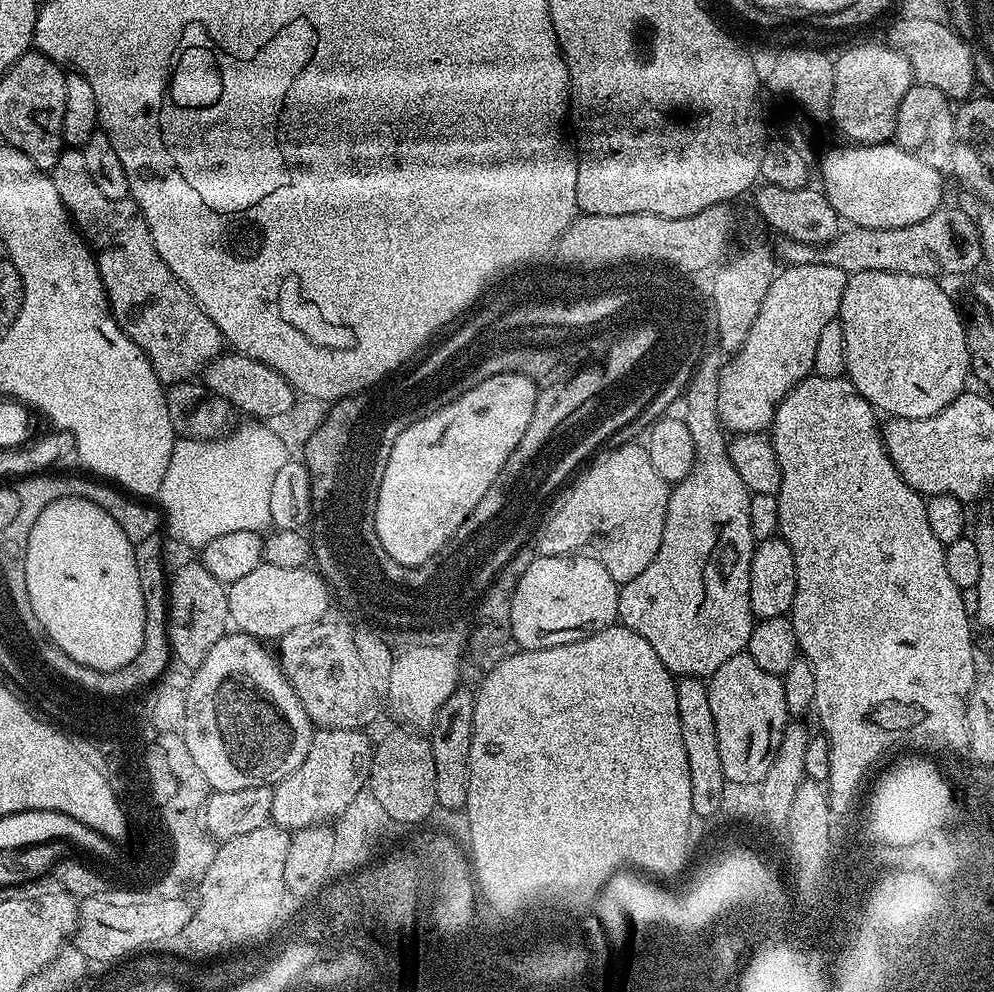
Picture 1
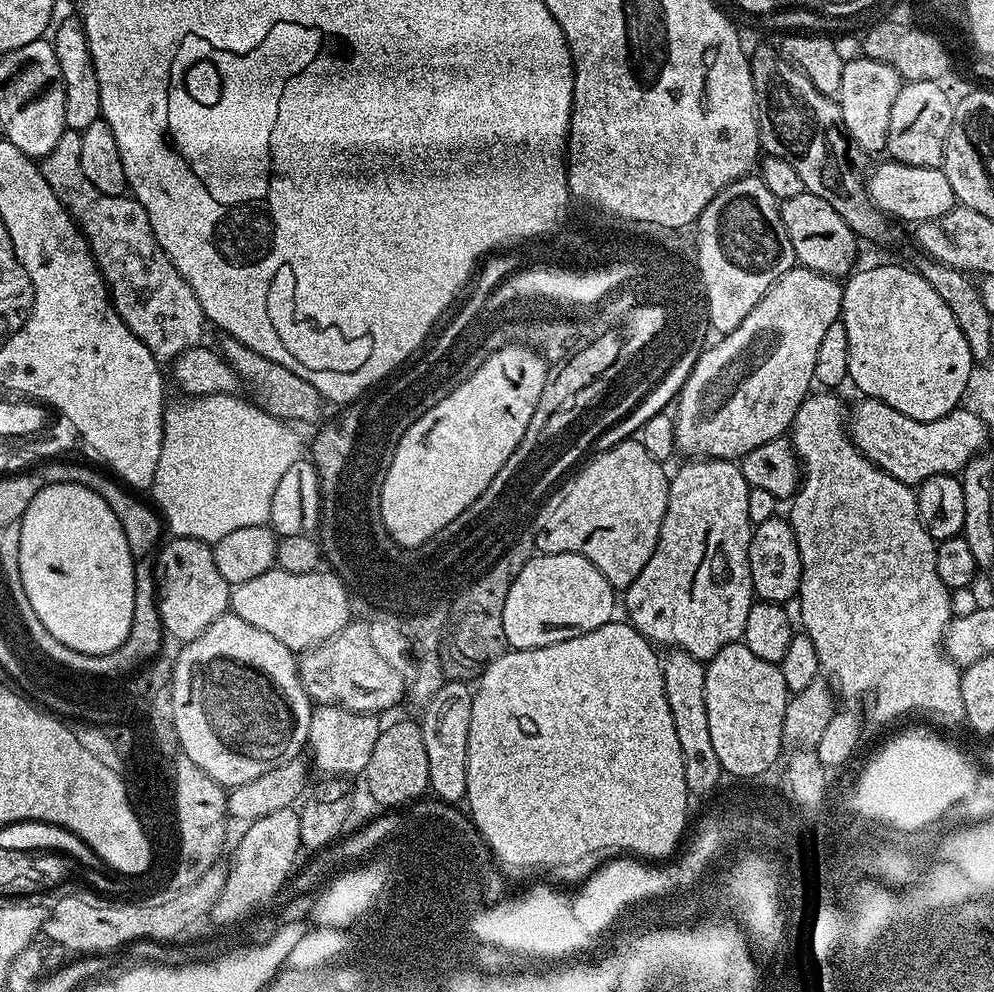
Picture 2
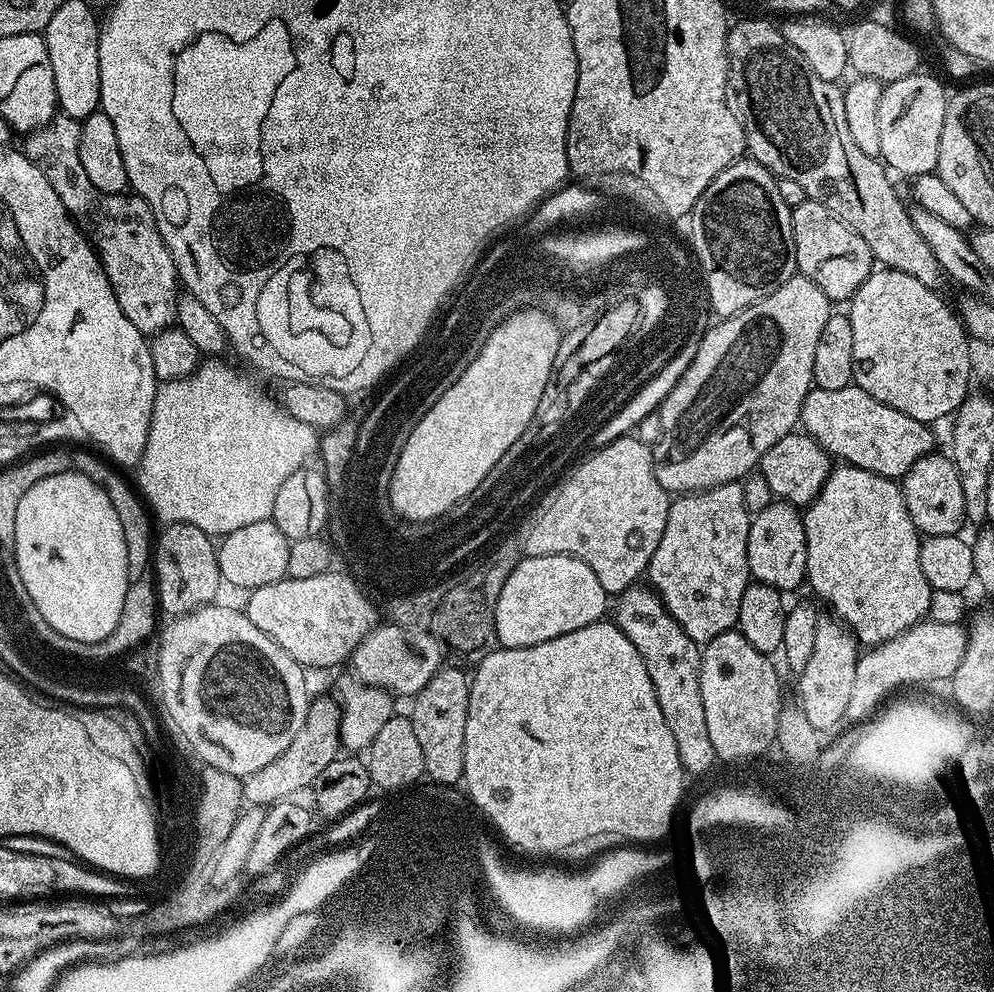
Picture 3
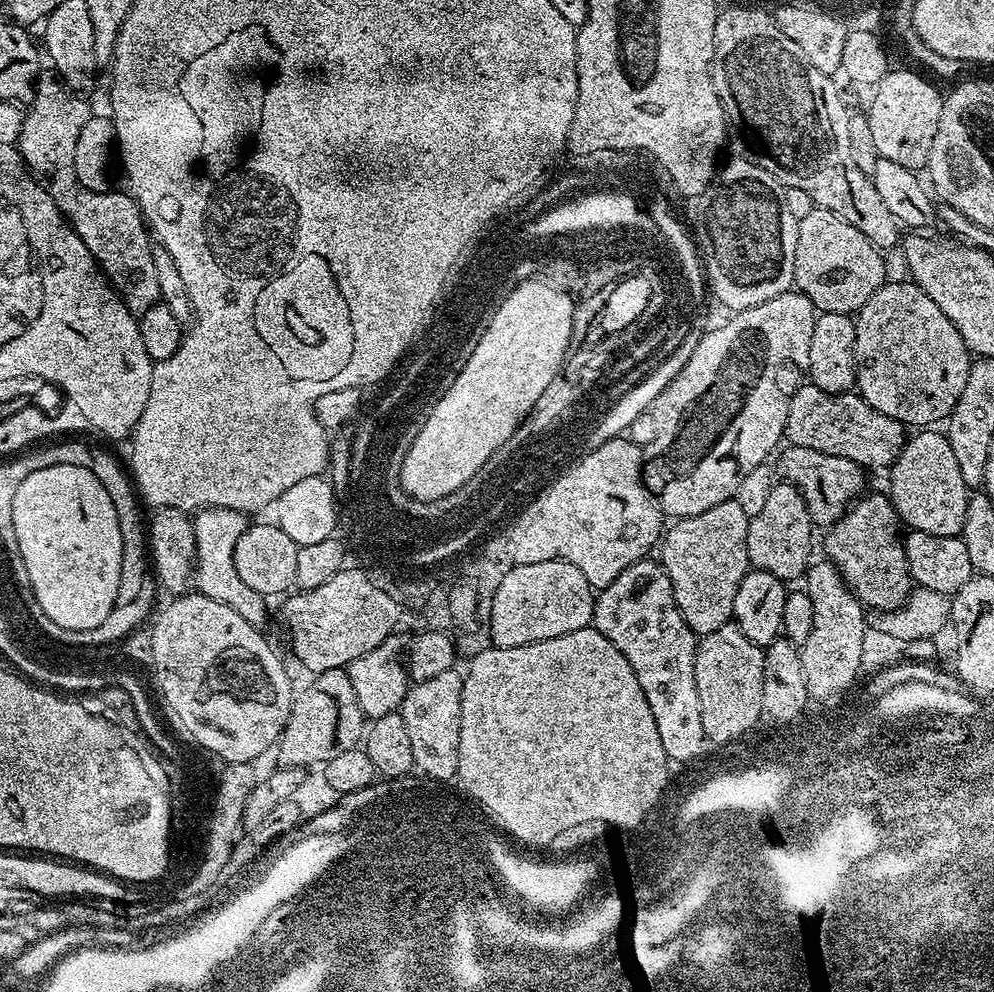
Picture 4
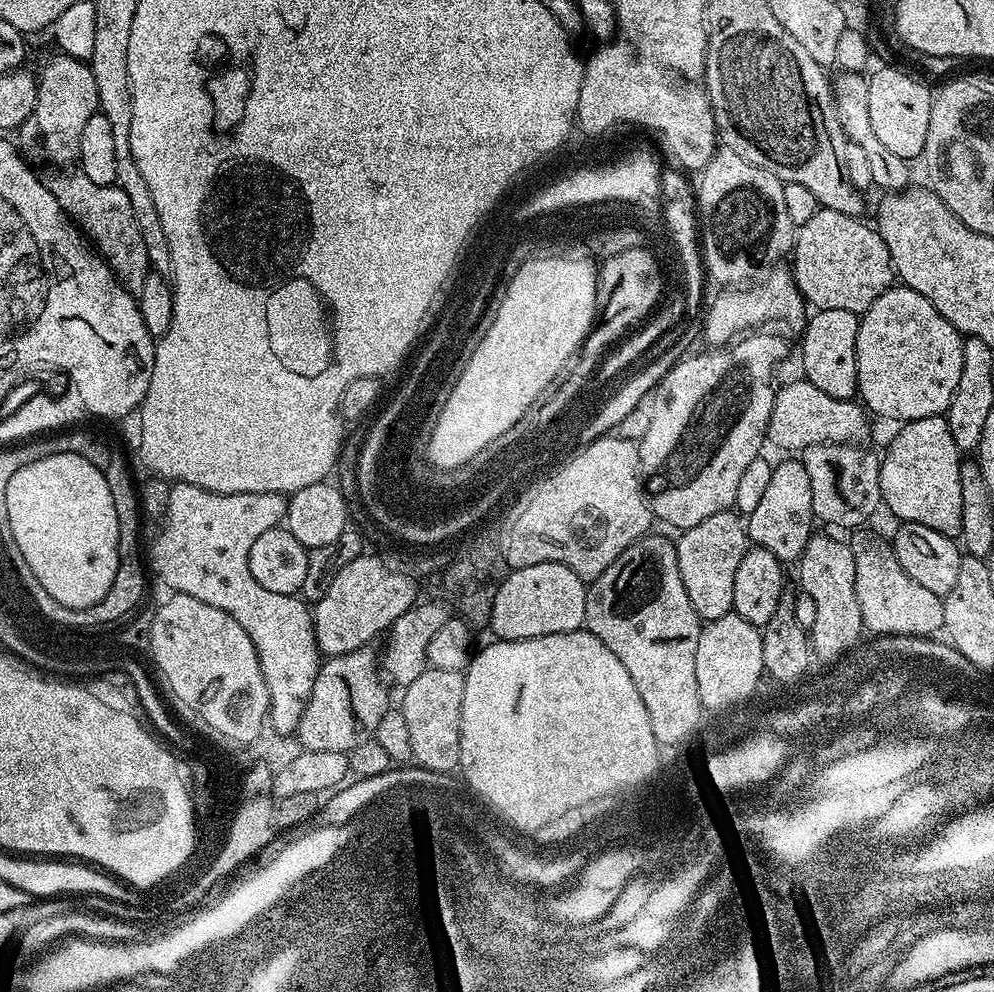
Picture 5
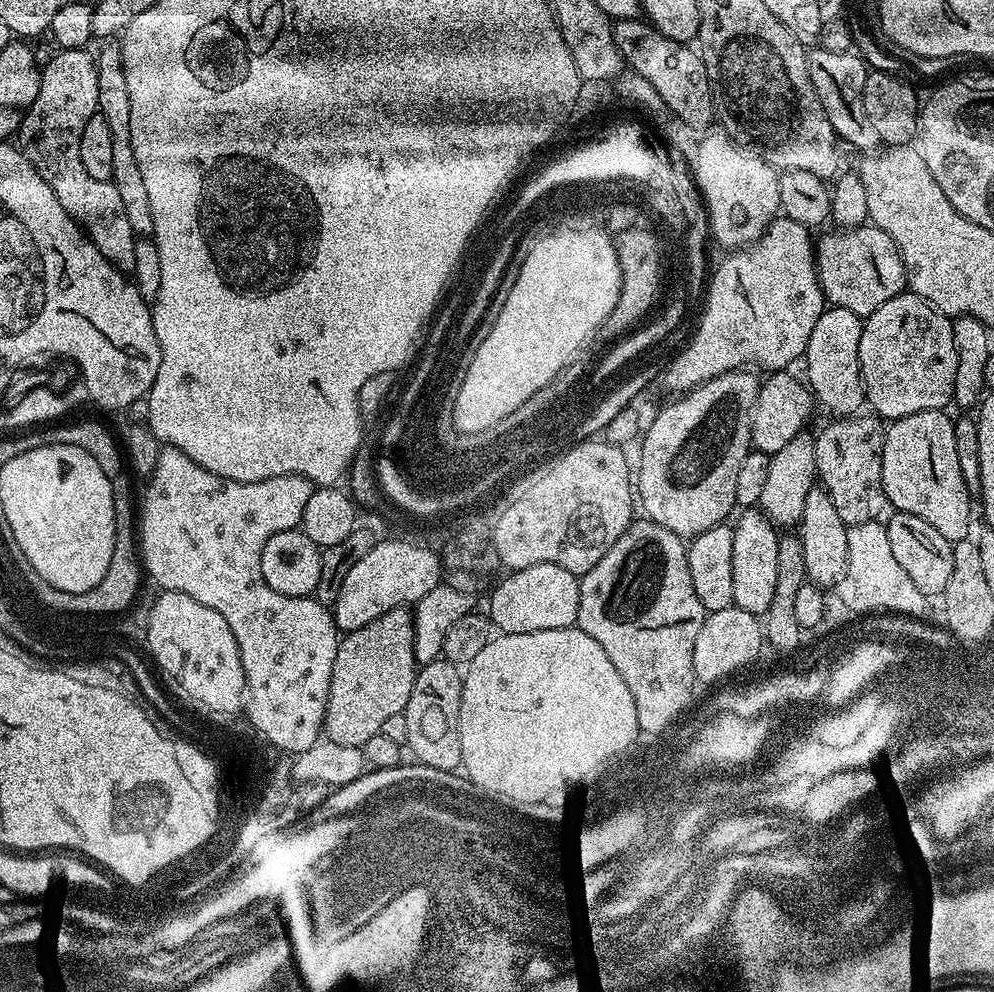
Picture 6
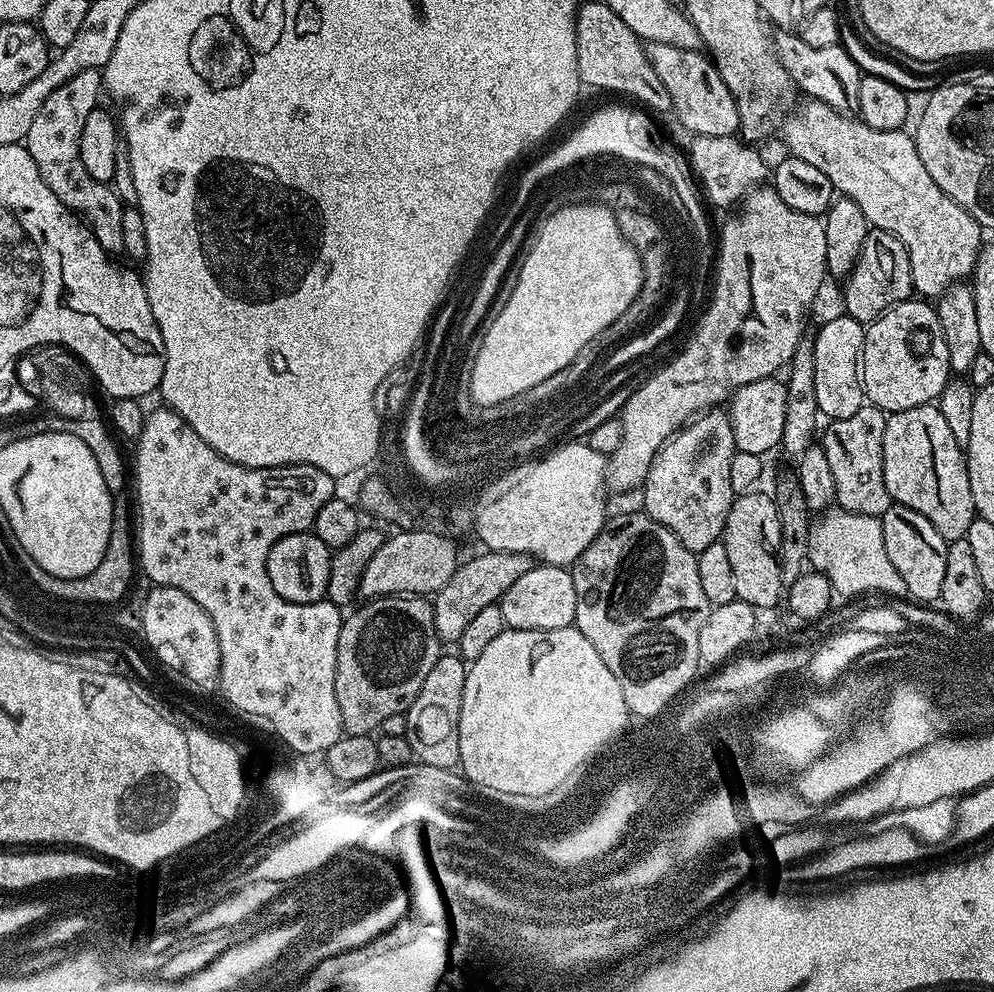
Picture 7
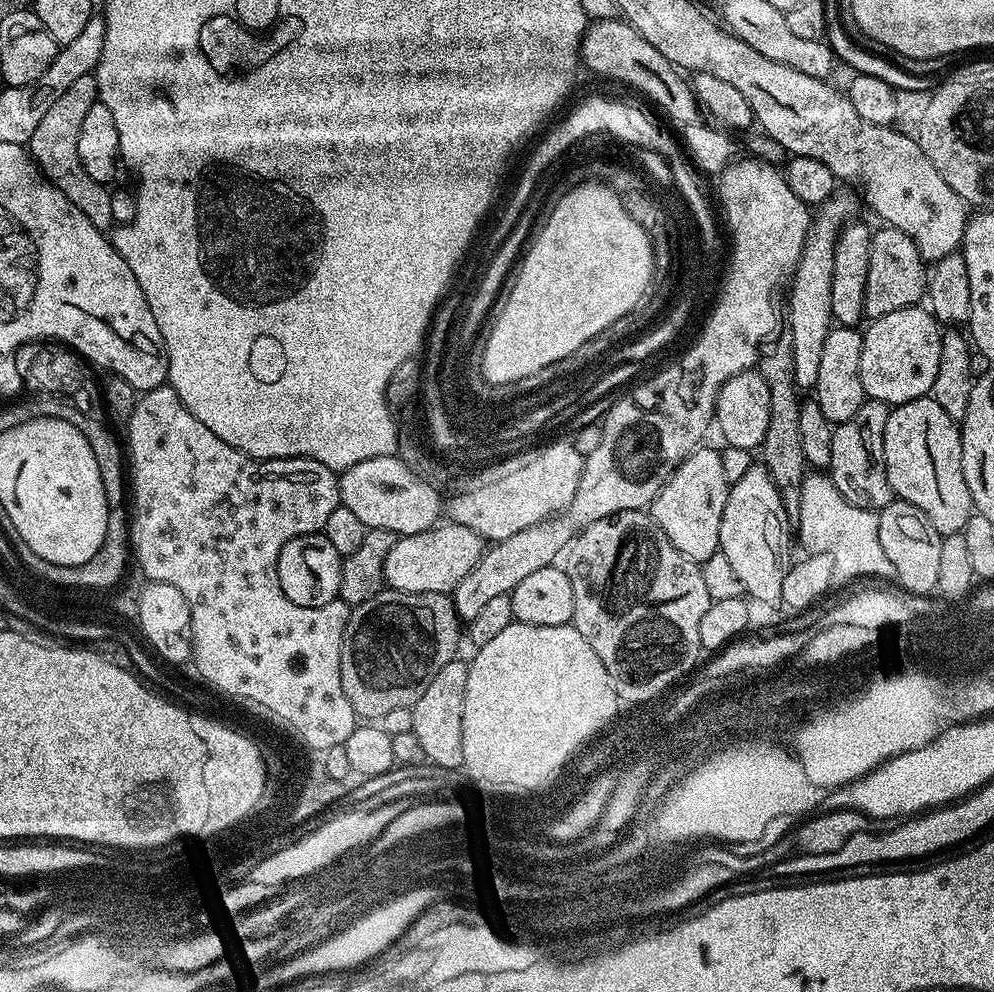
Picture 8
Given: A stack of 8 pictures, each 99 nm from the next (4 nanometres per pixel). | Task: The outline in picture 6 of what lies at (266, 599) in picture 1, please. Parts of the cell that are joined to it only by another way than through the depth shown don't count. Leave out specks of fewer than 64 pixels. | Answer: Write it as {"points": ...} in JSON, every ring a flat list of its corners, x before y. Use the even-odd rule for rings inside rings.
{"points":[[381,539,372,547,370,554,354,562,350,574,346,574,346,582,342,582,342,590,338,590,334,605,337,629,347,634,374,622,374,618,390,610,414,606,426,598,434,586,442,583,440,570,441,559,431,547,420,542,411,544,408,540]]}

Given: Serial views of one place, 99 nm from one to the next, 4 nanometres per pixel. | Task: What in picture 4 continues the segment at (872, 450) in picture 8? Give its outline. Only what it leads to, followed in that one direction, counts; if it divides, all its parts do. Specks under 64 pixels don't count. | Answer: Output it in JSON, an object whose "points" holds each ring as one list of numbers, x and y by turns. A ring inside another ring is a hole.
{"points":[[788,444,779,453,779,456,781,468,779,471,782,476,782,471,784,471,783,479,787,483,793,484,802,494,802,498,806,502,806,510,810,510,813,525,831,526,838,523,844,517,845,512,860,499,865,491,865,469,850,462,850,458,822,454,818,450,810,450,806,446,798,446,797,444]]}

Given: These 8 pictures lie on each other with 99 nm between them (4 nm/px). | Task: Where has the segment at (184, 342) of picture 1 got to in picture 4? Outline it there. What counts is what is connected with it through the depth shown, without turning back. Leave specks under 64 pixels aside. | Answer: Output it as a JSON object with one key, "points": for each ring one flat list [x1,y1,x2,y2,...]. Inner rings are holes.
{"points":[[41,75,37,79,33,96,24,113,22,134,18,141,20,156,28,171,37,177,44,189,52,195,52,201,60,208,60,213,63,214,65,220,79,234,82,242,86,242,96,263,103,268,105,276,108,277,108,283,122,297,128,309,134,314,139,314,161,303,157,267,154,266,154,254,152,253,154,240,135,196,127,191,124,191,125,193,116,192,117,190,95,192,82,186,78,178,78,170,74,166,74,150,78,142,78,134,82,134,82,126,86,126,86,122,90,122,90,118,94,115,94,108,91,108,84,99,81,93,73,92,59,76]]}

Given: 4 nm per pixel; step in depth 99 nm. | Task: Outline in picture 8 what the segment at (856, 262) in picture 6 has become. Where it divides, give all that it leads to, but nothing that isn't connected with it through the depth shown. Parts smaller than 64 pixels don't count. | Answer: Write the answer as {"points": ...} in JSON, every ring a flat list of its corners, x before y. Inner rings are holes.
{"points":[[877,227,870,242,870,270,866,276,864,315,869,321,894,314,894,310,915,308,928,291,926,262,918,254,918,246,902,230]]}

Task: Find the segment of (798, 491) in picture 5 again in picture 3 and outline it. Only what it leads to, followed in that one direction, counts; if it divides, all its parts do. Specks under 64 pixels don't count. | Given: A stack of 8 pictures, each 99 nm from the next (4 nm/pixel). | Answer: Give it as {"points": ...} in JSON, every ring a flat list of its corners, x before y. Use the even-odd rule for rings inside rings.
{"points":[[774,502,766,510,755,513,748,525,748,574,755,583,789,594,806,580,806,530,799,507]]}

